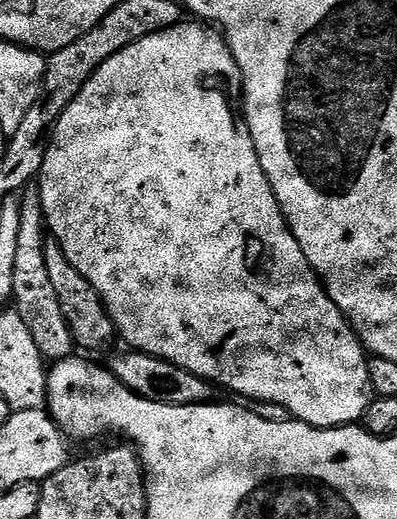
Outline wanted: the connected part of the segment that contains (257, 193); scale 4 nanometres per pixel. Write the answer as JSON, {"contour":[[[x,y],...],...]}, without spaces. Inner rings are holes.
{"contour":[[[182,22],[174,28],[139,38],[139,42],[129,44],[119,50],[119,54],[107,58],[107,62],[93,72],[83,90],[79,90],[77,97],[57,119],[39,177],[48,235],[56,240],[67,262],[71,262],[71,266],[75,266],[75,270],[79,270],[79,274],[83,274],[99,294],[113,319],[116,335],[120,339],[122,336],[130,349],[175,362],[175,366],[183,366],[183,370],[199,374],[214,386],[221,387],[222,384],[230,388],[237,396],[286,408],[292,419],[310,424],[312,428],[356,425],[375,399],[371,378],[367,374],[367,349],[349,319],[327,294],[321,279],[307,262],[307,254],[303,254],[295,234],[291,234],[283,210],[279,210],[279,202],[271,190],[271,182],[267,182],[267,174],[263,174],[263,166],[259,166],[259,154],[255,154],[255,142],[251,142],[249,128],[229,105],[229,100],[242,99],[243,85],[241,67],[235,62],[228,42],[216,27],[208,23],[189,23],[193,24]]]}

